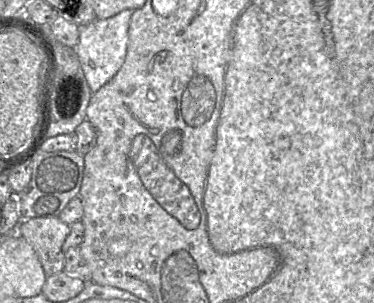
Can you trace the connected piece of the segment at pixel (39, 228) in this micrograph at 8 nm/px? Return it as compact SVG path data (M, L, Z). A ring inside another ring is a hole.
M59 217L22 219L16 228L36 252L45 274L64 271L63 245L70 233L70 226Z

